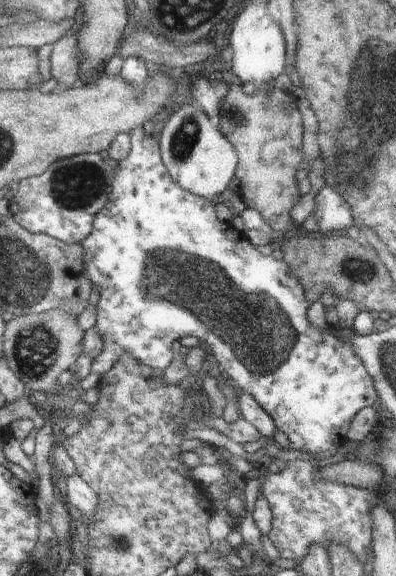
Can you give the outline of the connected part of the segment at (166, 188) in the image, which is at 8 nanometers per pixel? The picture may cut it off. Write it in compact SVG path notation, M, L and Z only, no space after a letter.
M137 127L129 133L131 140L130 155L127 159L119 161L113 168L113 183L111 183L111 195L107 205L97 213L92 223L92 232L89 237L80 243L83 248L83 267L87 279L99 290L99 301L96 305L97 319L94 325L97 335L102 339L103 349L92 361L91 371L98 376L111 371L111 367L123 357L123 353L129 353L131 357L142 361L143 365L164 371L171 365L173 359L171 345L174 341L185 336L195 336L201 342L210 345L215 364L224 371L228 382L243 392L249 393L269 417L275 422L276 428L281 429L289 438L290 449L307 451L319 455L320 458L333 457L337 449L347 441L347 433L355 414L364 407L378 406L378 395L373 378L367 373L361 359L353 353L351 343L345 341L343 333L339 333L338 326L330 327L329 331L319 329L307 319L307 311L310 303L304 293L304 287L300 281L291 275L289 267L283 260L275 260L273 256L263 255L259 252L242 232L233 228L228 222L221 221L215 210L215 203L201 196L195 195L185 189L181 189L168 173L160 153L159 141L153 133L147 133L144 127Z

